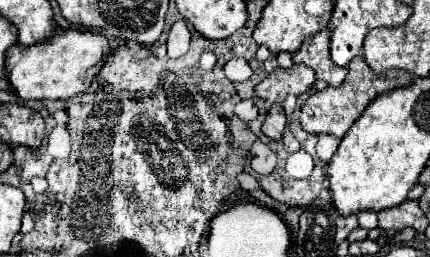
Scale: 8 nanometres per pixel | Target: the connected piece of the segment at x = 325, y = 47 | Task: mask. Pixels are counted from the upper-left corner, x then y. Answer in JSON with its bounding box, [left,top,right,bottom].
[293,28,347,86]

